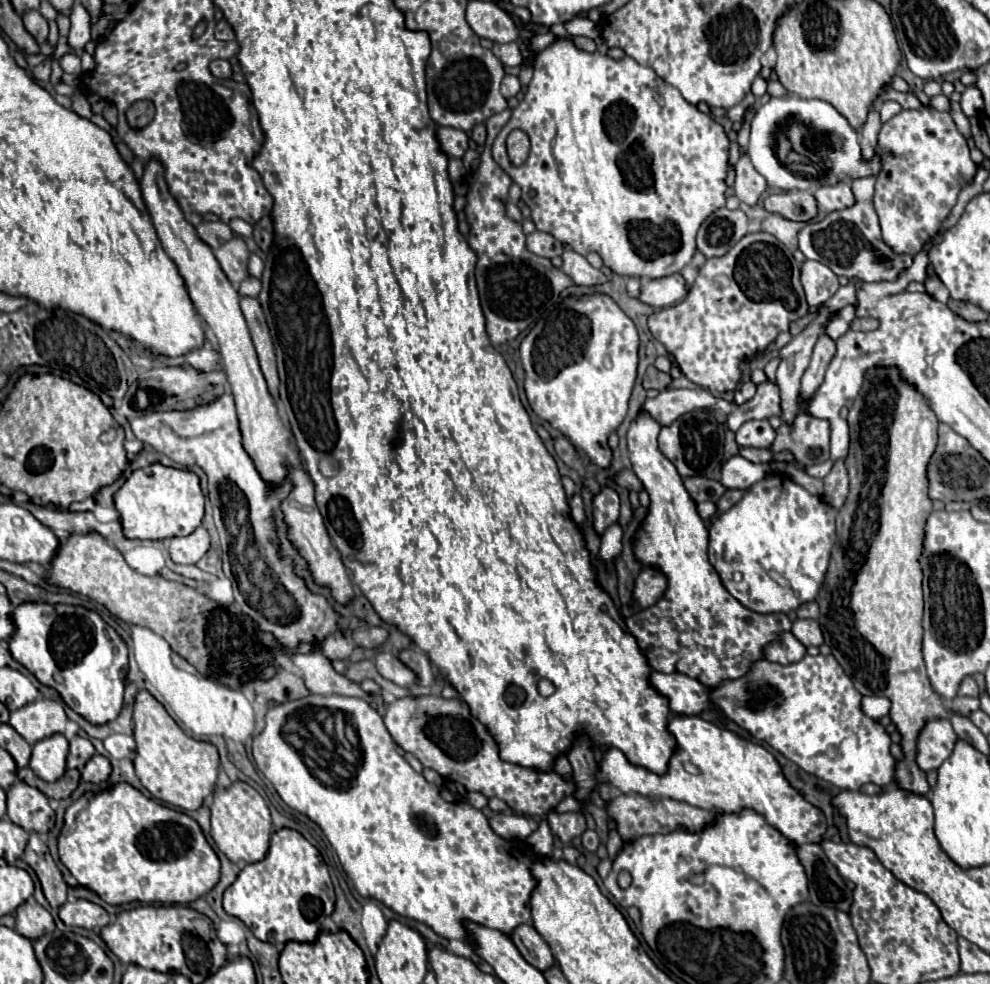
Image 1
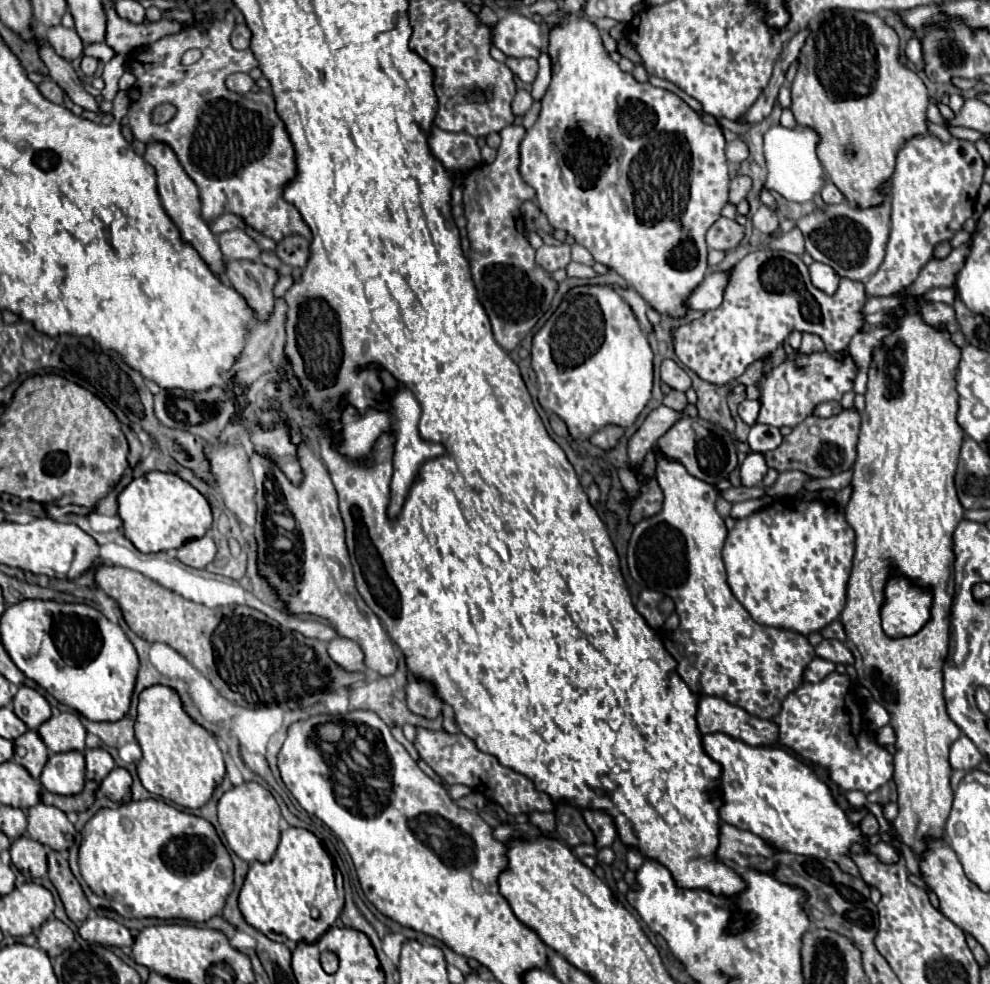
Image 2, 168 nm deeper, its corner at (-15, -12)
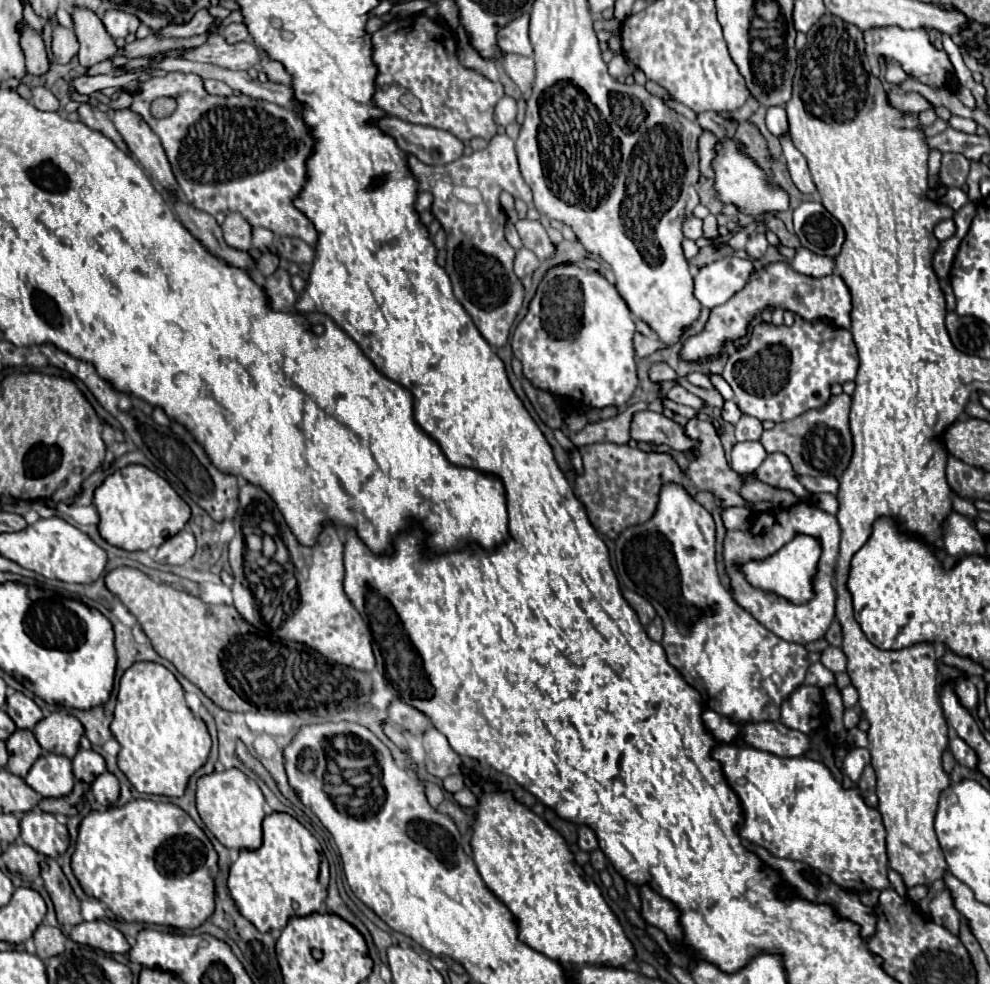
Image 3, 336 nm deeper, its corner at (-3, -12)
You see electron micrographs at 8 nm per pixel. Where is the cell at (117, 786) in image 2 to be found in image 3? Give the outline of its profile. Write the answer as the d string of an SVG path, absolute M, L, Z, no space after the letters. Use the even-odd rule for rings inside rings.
M105 772L99 778L95 778L95 782L91 784L91 792L95 794L99 804L111 806L119 798L119 780L115 778L115 774Z

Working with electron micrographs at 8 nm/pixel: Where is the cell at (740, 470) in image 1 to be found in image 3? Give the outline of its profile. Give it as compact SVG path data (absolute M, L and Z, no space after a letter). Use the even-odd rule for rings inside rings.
M739 442L735 444L733 452L731 452L731 468L737 474L747 474L747 472L755 472L761 462L765 460L767 452L763 450L763 446L759 442Z

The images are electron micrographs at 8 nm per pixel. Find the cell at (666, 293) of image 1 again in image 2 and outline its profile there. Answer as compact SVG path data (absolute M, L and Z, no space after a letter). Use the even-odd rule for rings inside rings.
M731 270L709 272L705 276L705 280L689 296L687 306L691 310L703 310L703 312L721 306L721 302L723 302L723 290L727 286L727 274L731 274Z

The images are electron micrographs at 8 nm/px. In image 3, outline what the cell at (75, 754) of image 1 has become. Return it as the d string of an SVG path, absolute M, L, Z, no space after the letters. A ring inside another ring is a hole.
M79 750L73 758L74 777L87 782L87 784L91 784L95 780L95 776L103 774L105 770L107 770L105 760L95 750Z

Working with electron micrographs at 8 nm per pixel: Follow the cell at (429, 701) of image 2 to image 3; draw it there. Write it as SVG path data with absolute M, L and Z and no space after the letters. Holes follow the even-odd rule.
M395 698L391 702L391 706L389 706L389 720L395 726L399 726L399 728L403 728L407 732L413 732L413 734L419 734L429 726L429 720L427 720L427 716L423 712L419 712L417 708L405 704L399 698Z

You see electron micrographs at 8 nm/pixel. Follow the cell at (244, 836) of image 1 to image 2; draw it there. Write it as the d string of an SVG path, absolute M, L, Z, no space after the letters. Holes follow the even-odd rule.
M243 782L227 790L217 802L217 816L229 848L245 862L269 862L279 846L279 804L273 794L257 782Z

